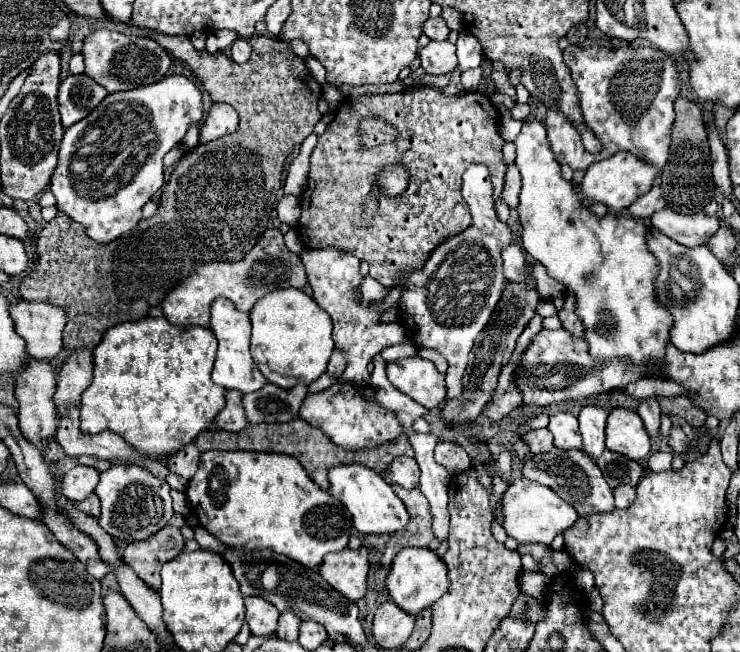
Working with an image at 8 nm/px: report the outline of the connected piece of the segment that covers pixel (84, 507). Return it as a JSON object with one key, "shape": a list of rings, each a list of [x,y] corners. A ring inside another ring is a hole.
{"shape":[[[93,493],[93,495],[89,495],[85,501],[75,501],[73,503],[81,513],[85,513],[85,515],[91,515],[91,517],[97,517],[99,513],[101,513],[101,503],[99,503],[99,497]]]}

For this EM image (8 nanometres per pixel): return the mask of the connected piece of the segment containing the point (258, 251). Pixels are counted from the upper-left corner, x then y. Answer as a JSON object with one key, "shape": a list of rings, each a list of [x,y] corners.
{"shape":[[[267,229],[263,233],[263,239],[241,259],[241,261],[215,261],[215,263],[203,263],[201,267],[193,269],[189,277],[179,281],[161,301],[163,315],[169,323],[179,327],[191,327],[191,325],[209,325],[209,307],[211,301],[219,295],[225,295],[233,305],[249,313],[249,309],[255,305],[255,301],[275,289],[303,289],[307,285],[307,275],[303,271],[301,257],[291,253],[285,243],[279,229]]]}

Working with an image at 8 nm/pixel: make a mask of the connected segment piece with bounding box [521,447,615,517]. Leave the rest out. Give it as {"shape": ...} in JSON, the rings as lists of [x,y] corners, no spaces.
{"shape":[[[553,447],[549,453],[527,457],[521,473],[535,483],[551,487],[561,499],[575,507],[579,517],[587,517],[593,513],[611,513],[615,509],[611,487],[603,479],[599,467],[595,467],[595,461],[583,451],[559,451],[557,447]]]}

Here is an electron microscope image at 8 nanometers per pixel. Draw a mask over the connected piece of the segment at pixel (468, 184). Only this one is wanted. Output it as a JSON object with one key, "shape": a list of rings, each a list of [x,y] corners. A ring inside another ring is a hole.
{"shape":[[[469,165],[462,175],[461,193],[473,215],[473,225],[441,243],[423,265],[423,271],[413,271],[401,281],[401,287],[405,287],[401,295],[401,323],[417,347],[423,343],[423,347],[435,349],[449,361],[447,397],[459,395],[473,341],[487,325],[503,293],[501,251],[513,241],[509,225],[497,219],[487,167]]]}

